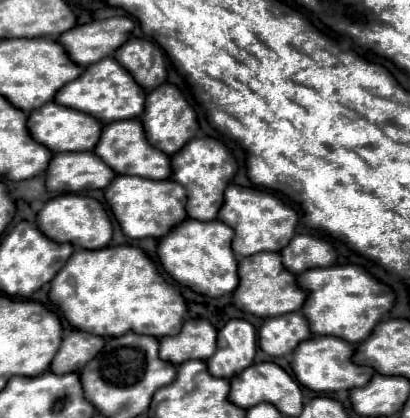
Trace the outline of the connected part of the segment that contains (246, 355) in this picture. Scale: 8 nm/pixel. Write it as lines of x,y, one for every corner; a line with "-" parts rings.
229,320
217,338
217,350
205,360
207,372
215,378
233,378
253,364
257,350
257,330
247,320

